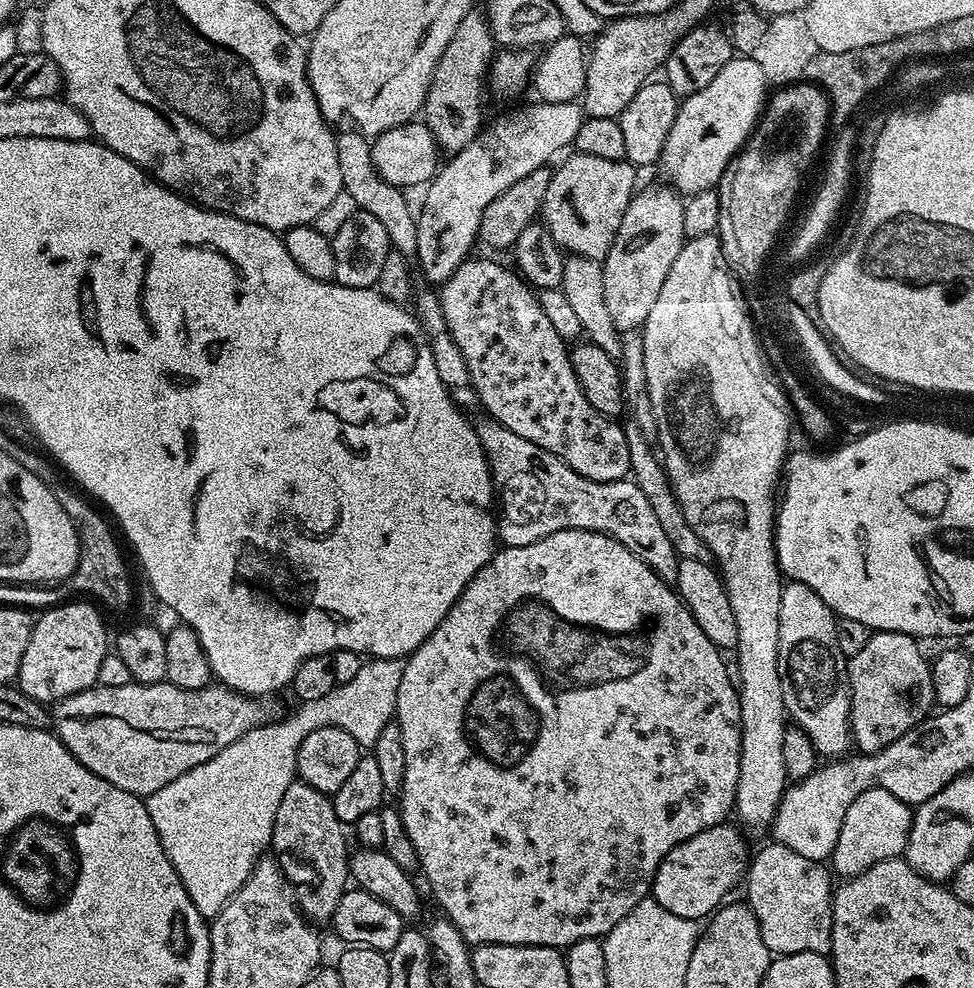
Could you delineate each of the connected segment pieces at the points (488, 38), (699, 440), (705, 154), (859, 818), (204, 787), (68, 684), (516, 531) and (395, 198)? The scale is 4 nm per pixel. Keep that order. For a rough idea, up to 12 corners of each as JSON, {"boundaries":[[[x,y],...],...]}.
{"boundaries":[[[467,12],[434,66],[422,123],[448,154],[485,123],[494,56]],[[720,237],[642,326],[655,443],[738,626],[734,816],[789,783],[778,485],[794,432]],[[744,54],[679,101],[658,161],[689,197],[717,187],[769,92]],[[890,790],[850,802],[831,871],[903,857],[913,809]],[[365,659],[146,797],[198,914],[272,842],[314,730],[371,749],[403,659]],[[95,603],[35,617],[18,687],[52,706],[97,687],[110,652]],[[493,419],[475,425],[498,540],[617,540],[676,579],[676,547],[632,478],[598,482]],[[336,137],[342,186],[382,222],[389,245],[418,250],[416,216],[403,191],[376,172],[369,141]]]}

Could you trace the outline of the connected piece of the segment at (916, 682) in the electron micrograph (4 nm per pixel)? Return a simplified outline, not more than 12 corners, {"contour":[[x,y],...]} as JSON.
{"contour":[[917,637],[847,657],[851,739],[881,752],[934,708]]}

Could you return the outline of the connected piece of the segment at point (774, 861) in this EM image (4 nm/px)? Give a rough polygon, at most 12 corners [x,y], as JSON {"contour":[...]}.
{"contour":[[768,842],[746,903],[776,956],[831,953],[829,869]]}

